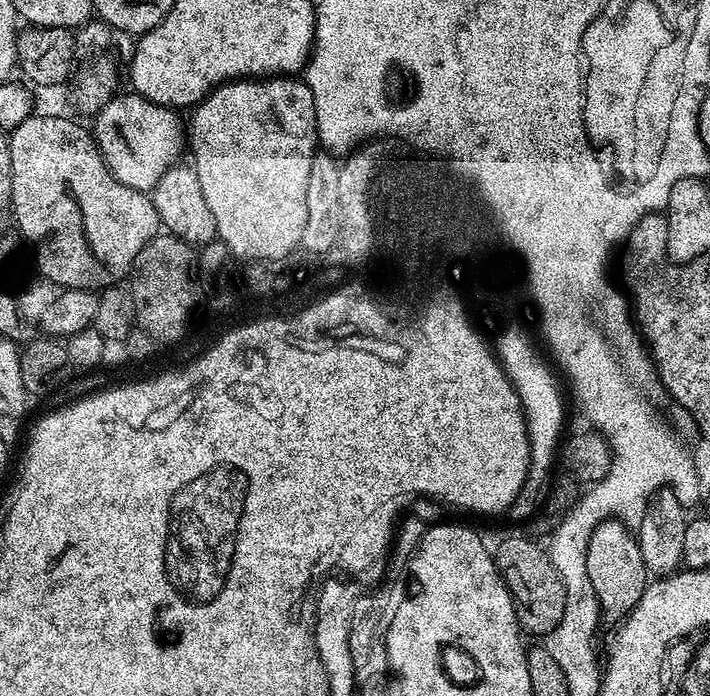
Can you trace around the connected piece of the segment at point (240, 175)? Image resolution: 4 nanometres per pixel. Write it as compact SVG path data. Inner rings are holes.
M292 76L230 80L227 84L219 84L206 99L191 109L190 115L192 115L192 121L189 119L186 124L186 140L190 145L190 152L192 148L193 161L191 160L191 163L198 174L198 183L202 185L202 195L206 198L206 206L210 206L210 214L214 214L218 240L229 248L231 255L237 261L277 262L276 260L288 258L292 251L300 248L302 230L306 227L306 178L310 176L310 162L318 151L314 94L310 86L303 79Z

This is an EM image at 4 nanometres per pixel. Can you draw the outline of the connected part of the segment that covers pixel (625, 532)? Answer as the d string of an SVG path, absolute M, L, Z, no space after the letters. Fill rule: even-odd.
M603 520L592 532L588 549L584 555L586 574L600 599L600 611L615 622L623 621L634 610L638 598L649 586L650 573L642 560L642 550L633 529L623 520Z

